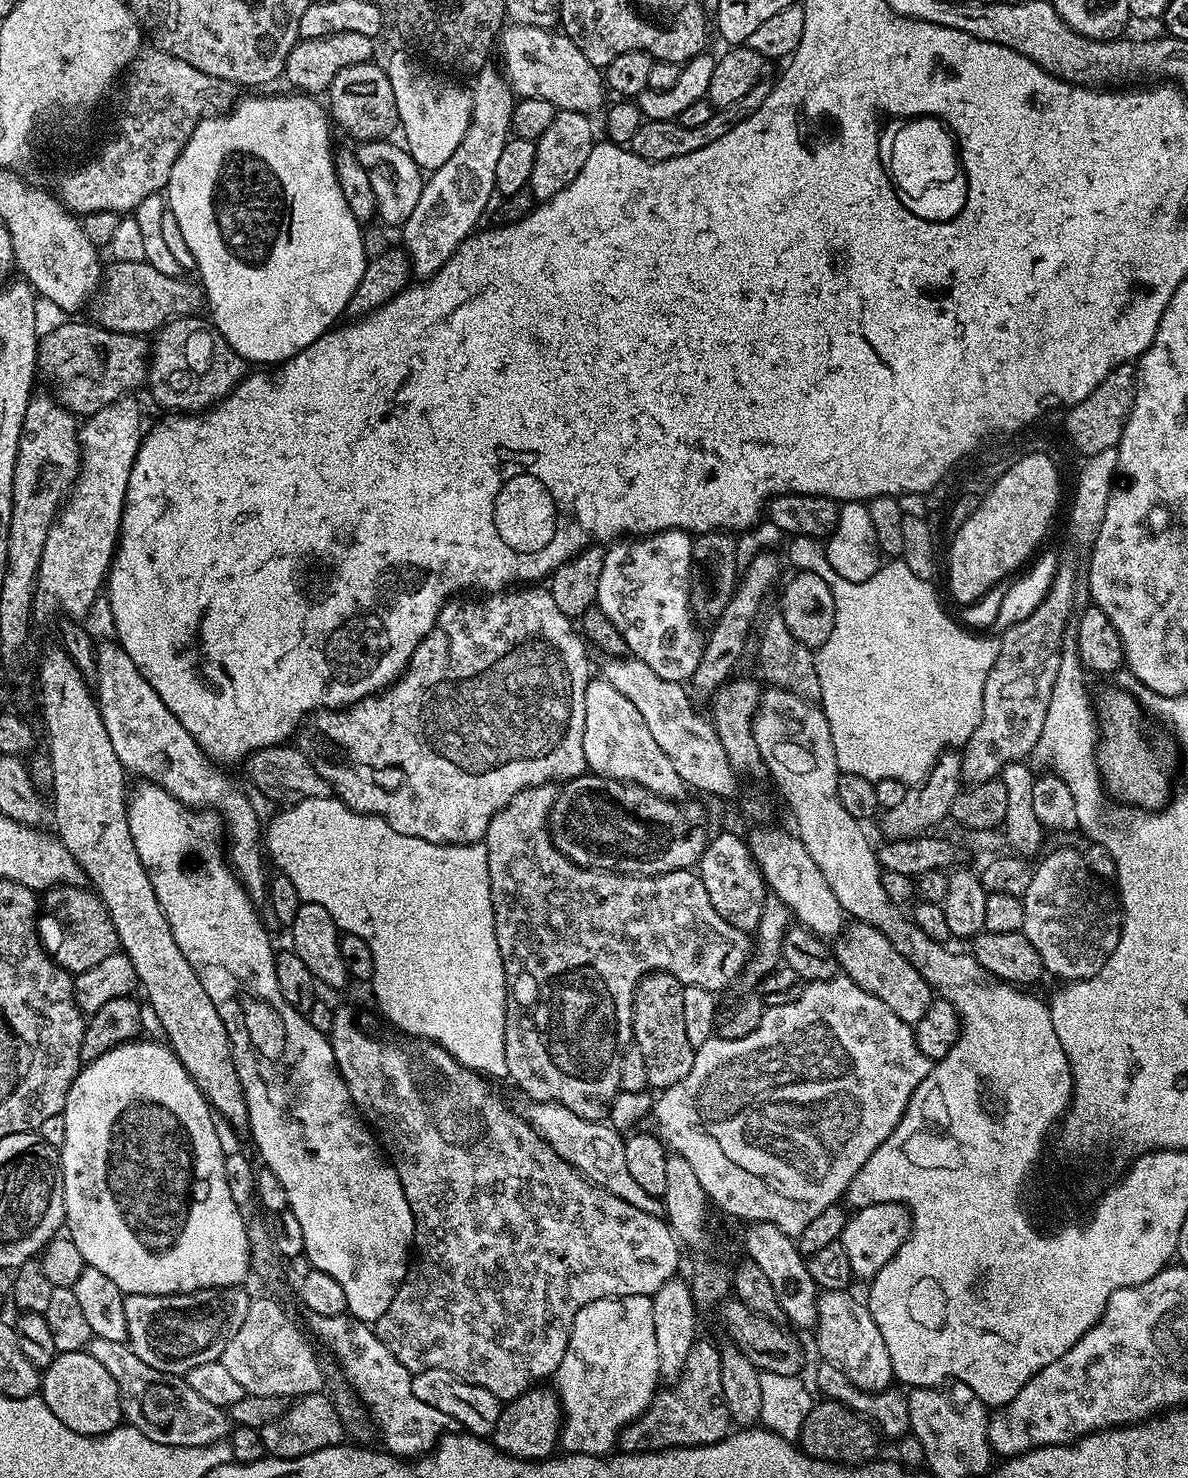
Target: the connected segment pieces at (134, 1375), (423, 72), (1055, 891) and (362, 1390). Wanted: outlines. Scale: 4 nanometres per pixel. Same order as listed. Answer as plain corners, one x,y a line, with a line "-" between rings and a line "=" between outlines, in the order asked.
93,1336
87,1346
87,1351
91,1356
98,1359
114,1382
118,1385
120,1411
123,1419
133,1428
142,1432
151,1441
161,1442
168,1446
204,1446
216,1444
222,1439
227,1439
232,1429
232,1421
227,1411
212,1402
207,1402
206,1398
199,1397
185,1377
166,1374
164,1371
155,1370
152,1366
138,1358
126,1342
111,1342
106,1338
=
404,52
394,53
386,63
386,71
394,89
394,102
400,115
398,128
401,133
404,131
406,151
421,170
431,170
448,161
450,154
458,150
462,138
466,138
472,117
472,94
467,87
439,76
444,74
433,70
427,63
419,64
415,60
417,57
412,56
=
1058,848
1046,855
1033,869
1026,894
1020,899
1024,908
1024,922
1021,932
1037,950
1043,969
1054,974
1061,981
1089,980
1098,974
1113,953
1120,936
1119,903
1115,893
1106,890
1099,877
1092,874
1084,860
1083,853
1072,848
=
308,1312
307,1331
317,1336
332,1351
334,1359
344,1371
347,1387
351,1388
356,1399
364,1405
375,1431
384,1439
383,1447
393,1456
419,1458
427,1456
439,1444
443,1436
455,1433
458,1425
450,1414
426,1406
414,1395
413,1373
409,1372
383,1342
377,1338
373,1325
365,1324
347,1314
327,1316

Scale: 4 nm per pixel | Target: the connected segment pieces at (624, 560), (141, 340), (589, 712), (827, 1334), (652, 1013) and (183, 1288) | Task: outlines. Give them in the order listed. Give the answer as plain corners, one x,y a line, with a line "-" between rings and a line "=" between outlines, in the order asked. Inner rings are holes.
681,528
666,530
665,532
656,532
653,536
621,538
615,541
604,553
602,578
598,578
598,594
596,595
595,603
595,607
600,608
602,614
606,614
606,618
610,618
610,622
614,622
614,626
618,626
618,634
622,634
622,638
628,647
628,652
631,653
635,659
646,662
646,666
650,666
650,670
654,670
654,674
658,674
658,678
666,678
666,682
678,682
679,684
691,681
694,670
698,670
698,662
702,659
702,650
704,649
704,641
706,639
705,633
703,631
700,633
701,625
692,614
692,603
690,602
692,582
694,579
692,541
693,537
689,535
689,533
683,532
=
95,322
60,324
38,340
38,372
52,383
51,391
73,416
87,418
121,396
143,389
148,379
150,344
144,336
111,332
=
592,678
586,686
586,730
582,734
582,748
589,773
637,784
667,800
685,799
686,785
678,778
678,770
674,770
670,758
666,758
658,742
654,742
634,702
614,690
609,680
=
851,1291
825,1292
816,1297
818,1318
814,1335
816,1344
825,1361
836,1364
854,1386
863,1392
883,1392
893,1383
890,1350
886,1350
886,1342
882,1339
882,1330
878,1330
878,1322
870,1314
867,1303
863,1299
855,1300
=
654,971
643,976
638,982
634,1002
632,1003
632,1038
635,1048
640,1051
644,1059
644,1069
648,1079
648,1088
663,1090
682,1082
686,1074
690,1074
690,1066
694,1066
694,1054
696,1049
690,1046
686,1038
686,1025
682,1018
682,990
684,985
674,978
669,972
=
137,1038
110,1049
96,1060
87,1061
70,1086
62,1115
66,1138
59,1145
58,1151
60,1176
64,1179
64,1224
68,1239
74,1242
74,1246
78,1246
78,1254
82,1254
87,1267
106,1274
106,1278
110,1278
114,1286
118,1286
121,1292
129,1296
169,1296
175,1292
197,1292
203,1288
235,1288
245,1283
243,1280
247,1278
248,1272
250,1276
246,1219
240,1213
243,1212
241,1205
230,1198
230,1188
226,1186
225,1154
222,1146
218,1146
214,1113
200,1093
200,1087
193,1082
167,1043
157,1042
152,1038

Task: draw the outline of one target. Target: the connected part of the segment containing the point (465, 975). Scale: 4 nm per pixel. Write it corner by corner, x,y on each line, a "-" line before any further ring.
329,794
329,795
327,795
327,796
319,796
319,797
318,797
318,798
306,798
306,799
305,799
305,800
297,800
297,801
295,801
295,802
293,802
293,803
291,803
291,804
289,804
289,805
287,805
287,806
284,806
284,807
281,807
281,808
280,808
280,809
279,809
279,811
280,811
280,813
278,813
278,814
277,814
277,816
276,816
276,817
274,817
274,818
273,818
273,820
272,820
272,821
270,821
270,822
269,822
269,824
268,824
268,821
267,821
267,824
266,824
266,852
267,852
267,855
268,855
268,856
269,856
269,857
270,857
270,860
271,860
271,856
270,856
270,855
272,855
272,860
273,860
273,862
274,862
274,863
276,863
276,864
277,864
277,866
278,866
278,867
276,867
276,868
277,868
277,869
278,869
278,872
279,872
279,873
280,873
280,874
282,874
282,875
285,875
285,876
286,876
286,878
290,878
290,882
292,882
292,883
293,883
293,884
294,884
294,889
295,889
295,890
296,890
296,891
297,891
297,892
298,892
298,898
299,898
299,899
300,899
300,901
302,901
302,902
303,902
303,903
306,903
306,904
317,904
317,905
318,905
318,906
322,906
322,907
323,907
323,908
324,908
324,909
325,909
325,910
326,910
326,914
330,914
330,918
331,918
331,919
332,919
332,921
334,921
334,923
335,923
335,924
336,924
336,926
337,926
337,929
339,929
339,931
340,931
340,932
341,932
341,933
346,933
346,932
349,932
349,933
350,933
350,934
358,934
358,938
362,938
362,942
366,942
366,946
370,946
370,954
374,954
374,974
373,974
373,975
372,975
372,978
371,978
371,981
370,981
370,987
372,987
372,992
373,992
373,994
374,994
374,995
376,995
376,1004
377,1004
377,1006
378,1006
378,1007
380,1007
380,1012
381,1012
381,1014
382,1014
382,1015
384,1015
384,1016
385,1016
385,1018
386,1018
386,1019
388,1019
388,1020
389,1020
389,1022
390,1022
390,1023
392,1023
392,1024
393,1024
393,1026
394,1026
394,1027
396,1027
396,1028
401,1028
401,1030
402,1030
402,1031
404,1031
404,1032
405,1032
405,1034
406,1034
406,1035
408,1035
408,1036
405,1036
405,1037
408,1037
408,1038
419,1038
419,1039
421,1039
421,1040
431,1040
431,1041
432,1041
432,1043
434,1043
434,1044
440,1044
440,1045
441,1045
441,1046
442,1046
442,1047
443,1047
443,1048
444,1048
444,1049
445,1049
445,1050
447,1050
447,1051
448,1051
448,1052
449,1052
449,1053
450,1053
450,1055
452,1055
452,1056
453,1056
453,1057
454,1057
454,1058
455,1058
455,1059
456,1059
456,1061
458,1061
458,1062
459,1062
459,1064
461,1064
461,1065
462,1065
462,1066
466,1066
466,1067
467,1067
467,1068
470,1068
470,1069
472,1069
472,1071
473,1071
473,1072
479,1072
479,1073
481,1073
481,1074
483,1074
483,1075
484,1075
484,1076
485,1076
485,1077
488,1077
488,1078
493,1078
493,1077
492,1077
492,1076
501,1076
501,1078
504,1078
504,1077
507,1077
507,1075
508,1075
508,1067
507,1067
507,1066
506,1066
506,1042
505,1042
505,1041
504,1041
504,1006
505,1006
505,1004
507,1004
507,1003
508,1003
508,1001
509,1001
509,999
510,999
510,997
509,997
509,994
508,994
508,986
507,986
507,984
505,984
505,982
504,982
504,967
503,967
503,966
502,966
502,954
501,954
501,953
500,953
500,951
499,951
499,950
498,950
498,938
497,938
497,937
496,937
496,935
495,935
495,934
494,934
494,910
493,910
493,909
492,909
492,895
491,895
491,894
490,894
490,870
489,870
489,869
488,869
488,855
487,855
487,854
486,854
486,846
485,846
485,845
484,845
484,844
483,844
483,842
481,842
481,843
479,843
479,844
431,844
431,843
430,843
430,842
426,842
426,841
425,841
425,840
423,840
423,839
422,839
422,838
414,838
414,837
413,837
413,836
407,836
407,835
406,835
406,834
398,834
398,833
397,833
397,832
396,832
396,831
395,831
395,830
393,830
393,828
391,828
391,826
389,826
389,825
388,825
388,823
387,823
387,822
386,822
386,821
385,821
385,820
381,820
381,819
380,819
380,817
379,817
379,816
364,816
364,815
362,815
362,814
361,814
361,812
355,812
355,810
354,810
354,809
353,809
353,808
347,808
347,807
346,807
346,805
344,805
344,804
343,804
343,802
341,802
341,801
340,801
340,799
338,799
338,798
337,798
337,797
336,797
336,796
335,796
335,795
332,795
332,794

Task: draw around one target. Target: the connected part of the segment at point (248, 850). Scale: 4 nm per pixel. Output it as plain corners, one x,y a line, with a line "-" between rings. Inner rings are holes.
110,640
103,641
99,646
96,652
97,685
94,686
94,695
114,752
125,771
166,789
184,807
215,812
226,833
226,856
236,877
253,901
263,901
266,896
266,877
265,857
262,855
262,820
260,824
255,806
197,746
194,737
178,722
177,716
170,713
157,691
134,666
130,656

